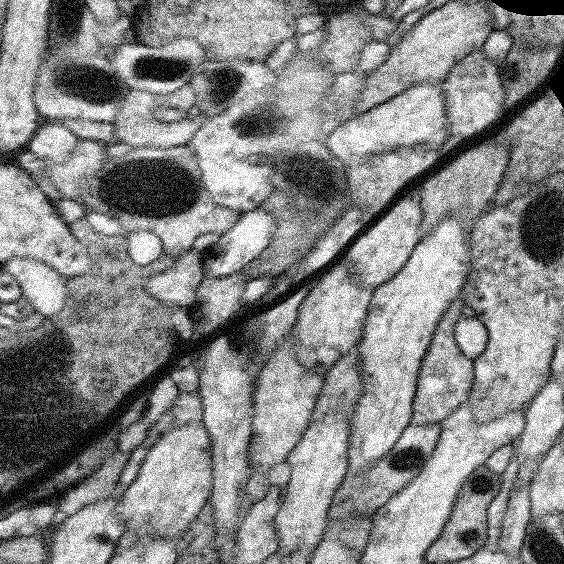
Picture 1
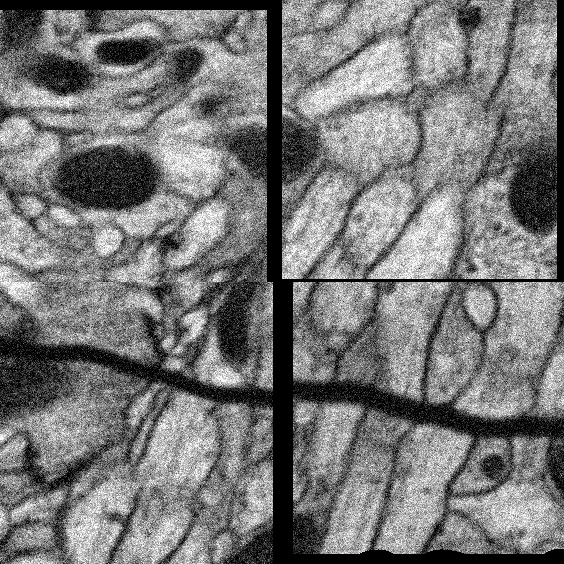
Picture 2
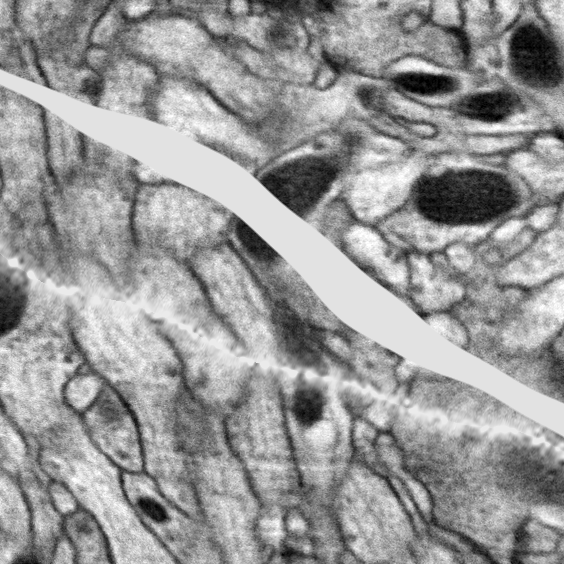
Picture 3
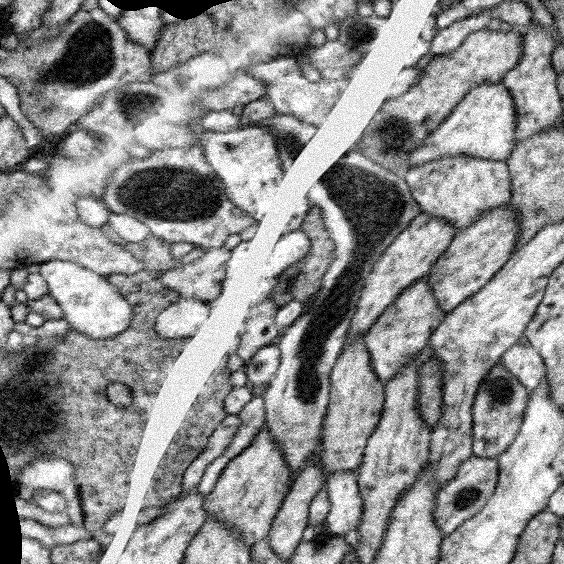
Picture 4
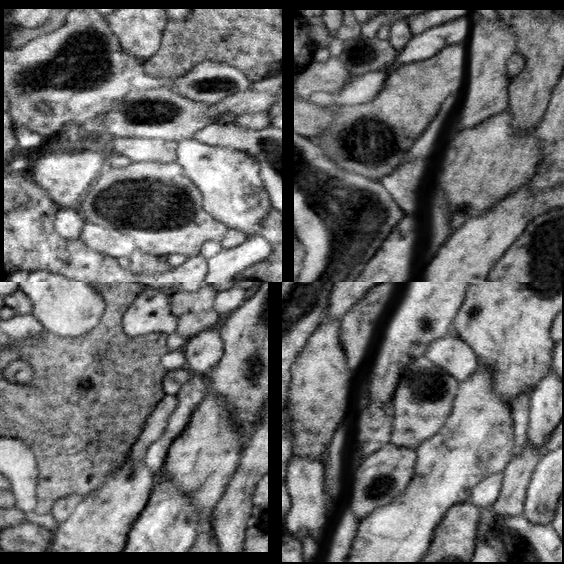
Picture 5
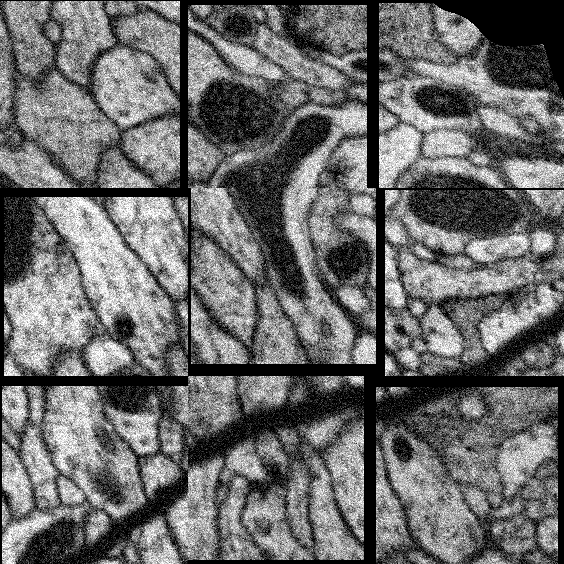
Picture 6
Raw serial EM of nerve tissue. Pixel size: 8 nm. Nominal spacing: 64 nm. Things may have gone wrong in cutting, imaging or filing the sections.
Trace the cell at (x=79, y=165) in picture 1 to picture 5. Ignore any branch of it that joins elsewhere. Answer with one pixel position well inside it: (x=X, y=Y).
(x=65, y=177)

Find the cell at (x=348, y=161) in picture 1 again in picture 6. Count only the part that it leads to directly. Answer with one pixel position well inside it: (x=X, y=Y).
(x=127, y=87)

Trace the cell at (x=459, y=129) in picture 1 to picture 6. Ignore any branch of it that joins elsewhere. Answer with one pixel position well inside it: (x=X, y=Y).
(x=86, y=32)

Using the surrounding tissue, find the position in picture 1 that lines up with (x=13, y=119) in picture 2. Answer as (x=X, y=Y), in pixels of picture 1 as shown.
(x=51, y=127)

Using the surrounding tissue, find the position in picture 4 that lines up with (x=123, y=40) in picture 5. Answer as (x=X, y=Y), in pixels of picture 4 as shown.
(x=125, y=37)

